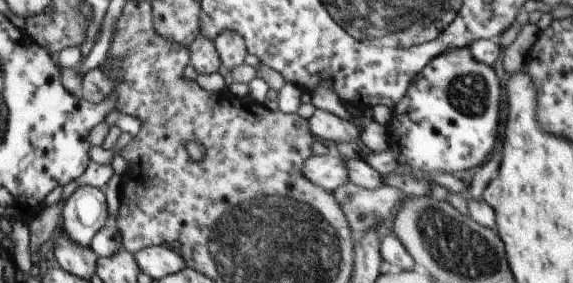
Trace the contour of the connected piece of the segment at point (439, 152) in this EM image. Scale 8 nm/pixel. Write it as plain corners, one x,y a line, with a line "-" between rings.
451,48
447,49
445,53
440,53
434,57
413,79
408,90
405,92
403,99
397,102
393,108
392,120
388,124
393,137
393,143
396,145
397,150
401,153
402,163
405,163
413,172
425,173
425,176
435,173
457,173
457,171
465,171
470,167
476,165
483,165
493,151
493,145
498,140
499,135
499,98
501,97
501,84
493,66
478,62
470,52
469,48

